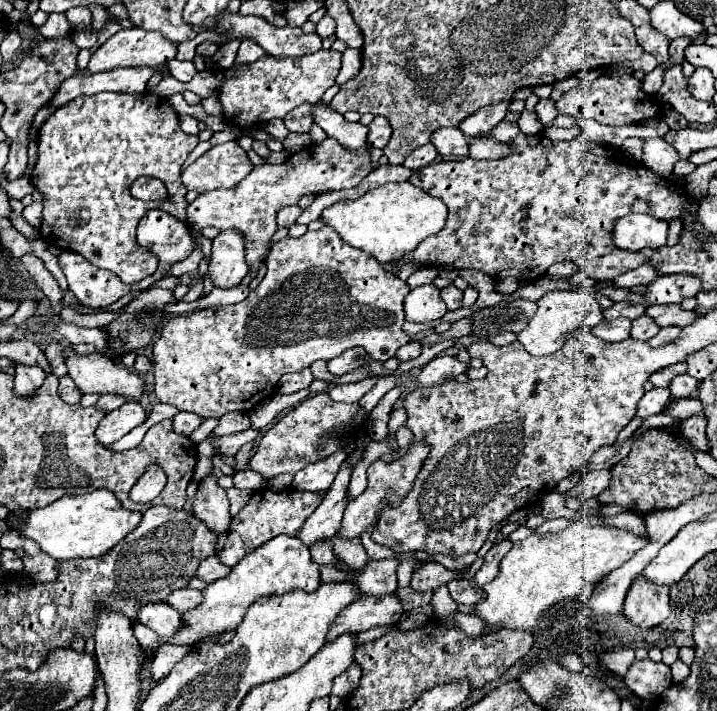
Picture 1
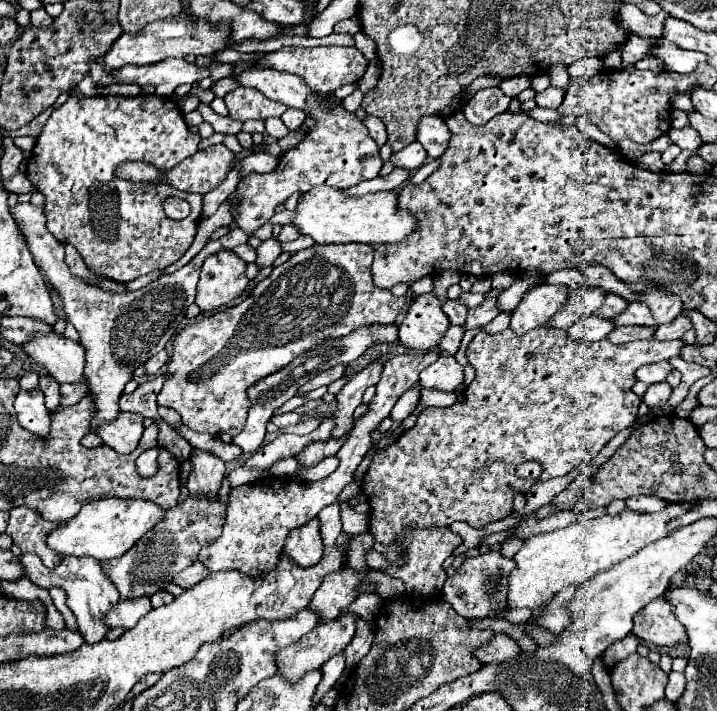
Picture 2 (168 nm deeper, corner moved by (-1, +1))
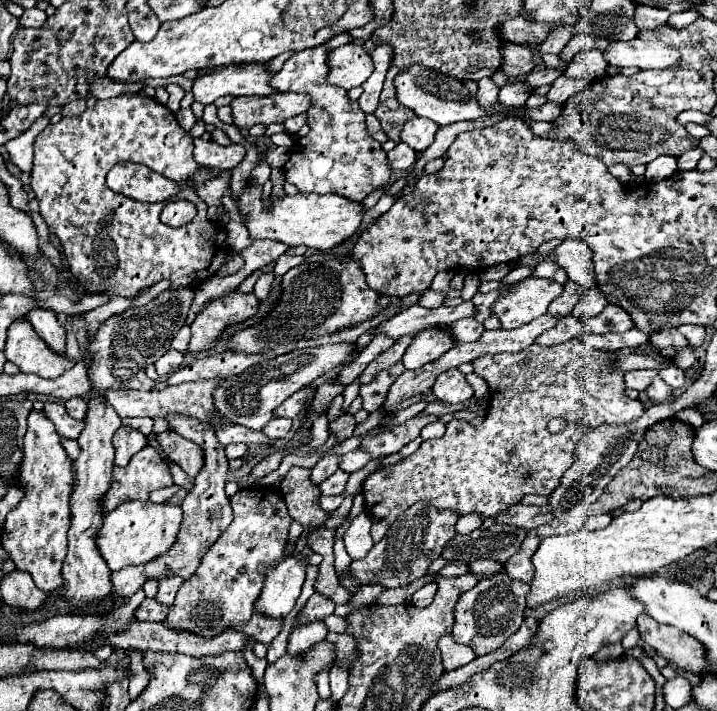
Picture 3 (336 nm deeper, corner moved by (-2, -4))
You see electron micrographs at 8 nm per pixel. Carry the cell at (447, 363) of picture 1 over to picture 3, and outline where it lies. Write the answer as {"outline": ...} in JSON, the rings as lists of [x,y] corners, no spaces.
{"outline":[[[449,369],[437,377],[433,393],[441,403],[465,403],[473,397],[473,387],[459,369]]]}

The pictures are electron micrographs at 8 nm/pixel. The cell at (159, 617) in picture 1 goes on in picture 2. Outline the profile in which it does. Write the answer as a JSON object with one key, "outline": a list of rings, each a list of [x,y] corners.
{"outline":[[[138,598],[136,602],[118,602],[116,610],[108,612],[108,626],[122,626],[126,630],[134,628],[140,618],[144,618],[152,610],[150,598]]]}

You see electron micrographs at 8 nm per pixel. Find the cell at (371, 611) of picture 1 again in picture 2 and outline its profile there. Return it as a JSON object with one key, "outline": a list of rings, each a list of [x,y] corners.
{"outline":[[[346,612],[346,614],[340,614],[338,618],[332,618],[328,622],[322,622],[320,626],[316,626],[316,630],[312,630],[312,634],[306,634],[304,638],[300,638],[300,642],[296,642],[296,646],[288,646],[288,650],[284,650],[284,654],[280,654],[280,674],[284,674],[288,680],[296,680],[296,678],[302,678],[304,672],[320,668],[326,660],[330,660],[334,654],[342,652],[348,646],[348,642],[356,634],[358,620],[360,620],[358,614]]]}

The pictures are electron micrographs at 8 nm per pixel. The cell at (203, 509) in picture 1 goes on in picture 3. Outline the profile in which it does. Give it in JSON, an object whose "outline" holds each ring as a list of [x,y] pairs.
{"outline":[[[173,431],[159,433],[159,435],[155,435],[155,439],[157,439],[163,455],[169,461],[177,463],[191,479],[197,477],[197,473],[203,467],[203,455],[201,455],[201,449],[193,441],[181,437]]]}

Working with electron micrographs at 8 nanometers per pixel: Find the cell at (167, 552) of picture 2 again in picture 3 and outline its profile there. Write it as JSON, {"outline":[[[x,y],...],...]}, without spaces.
{"outline":[[[167,415],[165,417],[169,423],[169,429],[183,435],[185,439],[197,443],[203,453],[205,453],[205,467],[201,469],[201,473],[195,477],[195,487],[193,491],[185,497],[183,503],[183,523],[181,523],[181,531],[177,537],[177,543],[171,547],[171,551],[167,555],[163,555],[161,559],[153,559],[153,563],[149,565],[141,565],[141,567],[125,567],[117,573],[111,575],[111,583],[113,583],[113,591],[119,593],[121,597],[131,597],[137,589],[141,589],[141,585],[147,579],[155,579],[161,581],[165,577],[181,577],[181,579],[189,579],[195,569],[199,567],[203,555],[207,553],[207,549],[221,537],[221,533],[225,531],[225,527],[231,523],[233,519],[233,509],[229,503],[229,497],[225,495],[223,487],[227,483],[227,457],[223,451],[223,445],[217,441],[215,431],[209,423],[205,421],[197,421],[189,415]]]}

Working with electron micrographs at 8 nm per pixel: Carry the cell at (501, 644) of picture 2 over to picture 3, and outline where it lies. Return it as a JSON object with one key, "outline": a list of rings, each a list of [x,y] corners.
{"outline":[[[443,635],[439,641],[437,641],[437,647],[441,651],[441,659],[443,659],[443,667],[447,671],[451,669],[457,669],[469,661],[475,659],[473,651],[469,651],[469,647],[461,647],[459,643],[453,641],[453,635]]]}

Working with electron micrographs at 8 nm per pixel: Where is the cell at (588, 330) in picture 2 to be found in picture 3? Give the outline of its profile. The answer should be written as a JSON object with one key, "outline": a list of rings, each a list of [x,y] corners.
{"outline":[[[567,315],[555,327],[551,327],[543,335],[539,335],[535,343],[537,345],[557,345],[557,343],[565,343],[569,339],[575,339],[581,333],[585,333],[583,321],[577,319],[577,317],[573,317],[573,315]]]}

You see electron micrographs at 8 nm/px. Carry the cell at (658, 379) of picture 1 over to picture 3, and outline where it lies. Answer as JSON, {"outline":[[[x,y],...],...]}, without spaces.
{"outline":[[[655,369],[627,371],[627,373],[623,375],[623,379],[625,379],[625,387],[627,387],[627,389],[635,389],[635,391],[645,391],[647,385],[653,381],[655,375],[657,375]]]}

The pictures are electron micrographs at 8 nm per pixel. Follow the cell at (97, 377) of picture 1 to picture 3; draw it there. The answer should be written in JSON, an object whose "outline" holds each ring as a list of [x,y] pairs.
{"outline":[[[17,319],[9,325],[5,357],[15,363],[21,373],[35,373],[45,379],[53,379],[73,367],[65,355],[53,355],[49,347],[45,347],[27,319]]]}

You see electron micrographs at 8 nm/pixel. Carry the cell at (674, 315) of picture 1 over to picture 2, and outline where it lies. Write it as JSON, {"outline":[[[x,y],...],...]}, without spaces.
{"outline":[[[632,302],[628,306],[628,310],[624,314],[620,314],[620,318],[614,320],[616,326],[628,326],[628,324],[638,324],[638,326],[656,326],[656,320],[652,316],[652,312],[648,310],[648,306],[644,306],[644,302]]]}

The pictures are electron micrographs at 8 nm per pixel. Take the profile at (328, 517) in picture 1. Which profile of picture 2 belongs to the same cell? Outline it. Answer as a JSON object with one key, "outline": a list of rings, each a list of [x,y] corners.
{"outline":[[[318,516],[312,518],[308,524],[294,528],[286,540],[288,556],[300,566],[314,566],[322,558],[322,534],[320,534],[320,520]]]}

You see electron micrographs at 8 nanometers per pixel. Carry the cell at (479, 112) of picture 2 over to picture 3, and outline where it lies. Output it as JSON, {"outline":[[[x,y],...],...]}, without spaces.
{"outline":[[[491,77],[479,79],[477,101],[481,103],[481,107],[489,107],[489,103],[495,103],[497,101],[497,91],[499,91],[499,87],[495,85],[495,81]]]}

